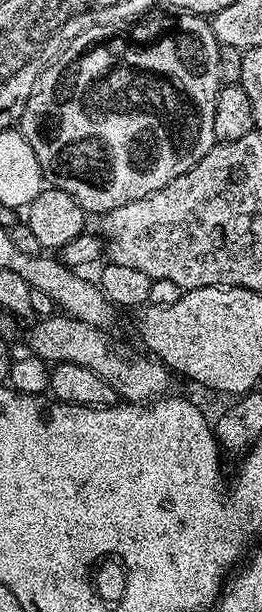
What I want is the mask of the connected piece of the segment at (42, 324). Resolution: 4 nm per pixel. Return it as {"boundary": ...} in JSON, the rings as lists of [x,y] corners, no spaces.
{"boundary":[[[64,312],[54,313],[52,318],[42,318],[36,323],[38,326],[29,334],[28,349],[42,358],[44,362],[56,364],[70,362],[71,364],[83,364],[85,368],[91,368],[111,388],[115,388],[118,399],[134,404],[144,404],[150,400],[156,400],[166,393],[169,386],[170,371],[164,362],[147,358],[124,358],[115,347],[109,343],[109,338],[104,329],[91,326],[81,320],[70,318]]]}

